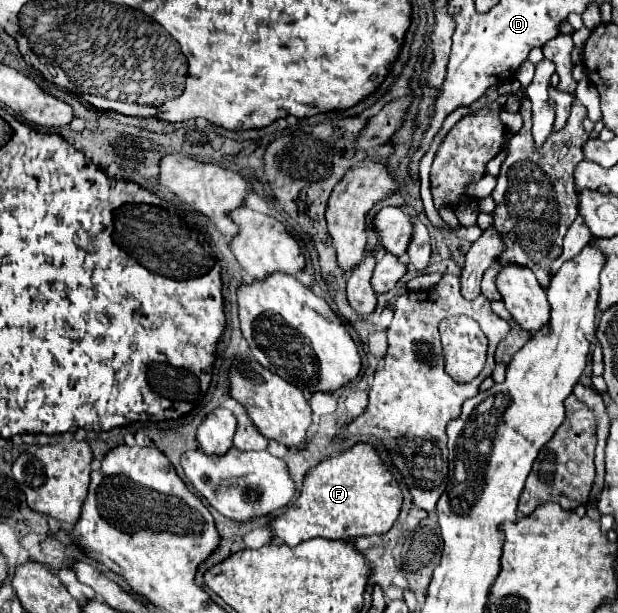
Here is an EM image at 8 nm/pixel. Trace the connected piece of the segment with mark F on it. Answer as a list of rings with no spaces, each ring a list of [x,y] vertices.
[[[359,442],[313,466],[303,478],[299,498],[293,506],[287,506],[281,516],[271,518],[269,528],[273,536],[287,546],[297,546],[315,536],[349,540],[357,536],[385,534],[399,516],[401,500],[401,490],[379,462],[373,444]]]

